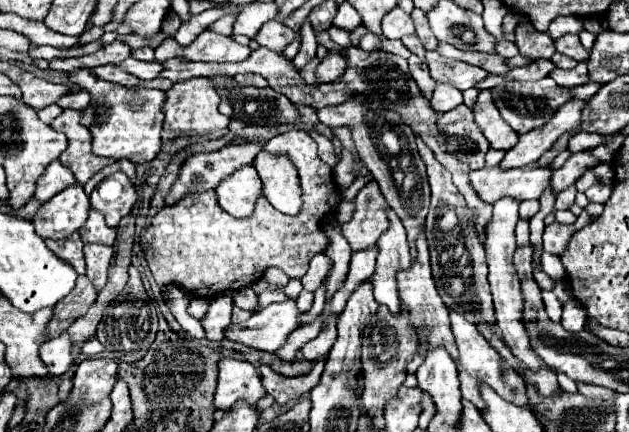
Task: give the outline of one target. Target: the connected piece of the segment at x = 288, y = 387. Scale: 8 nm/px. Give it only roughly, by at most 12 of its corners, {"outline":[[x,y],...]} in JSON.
{"outline":[[325,360],[303,378],[281,374],[259,366],[265,392],[279,406],[297,400],[319,384]]}

